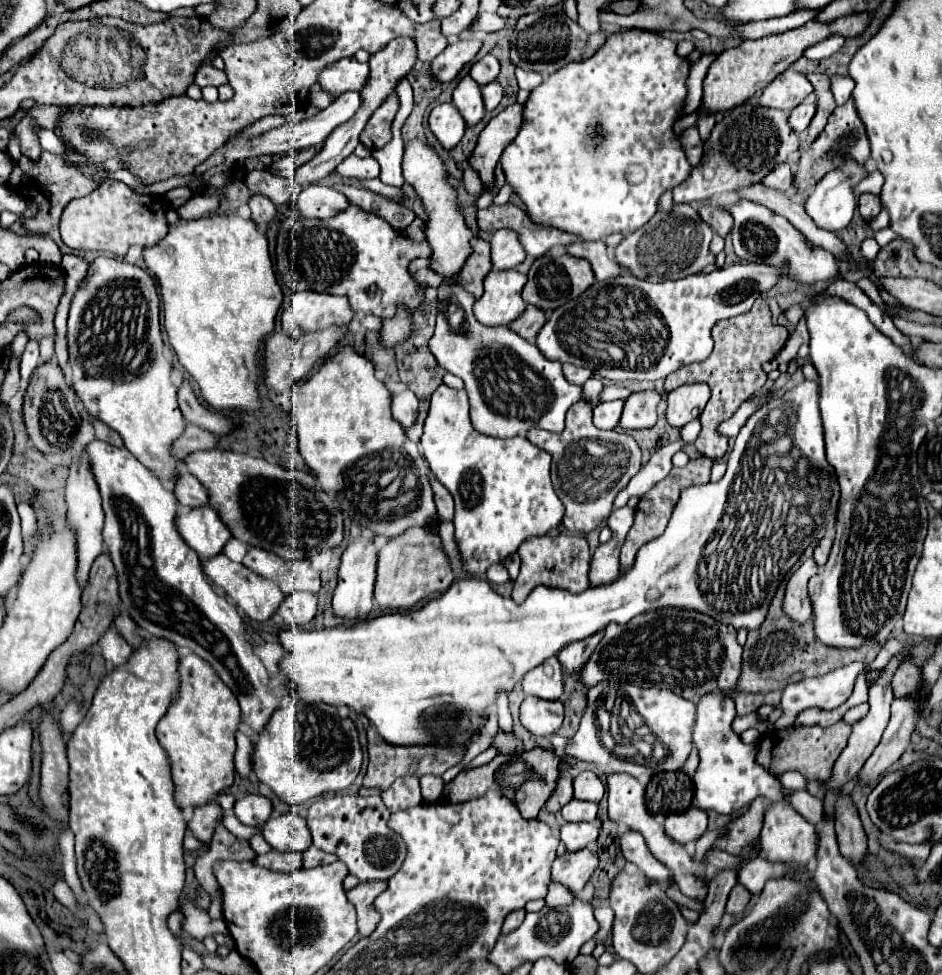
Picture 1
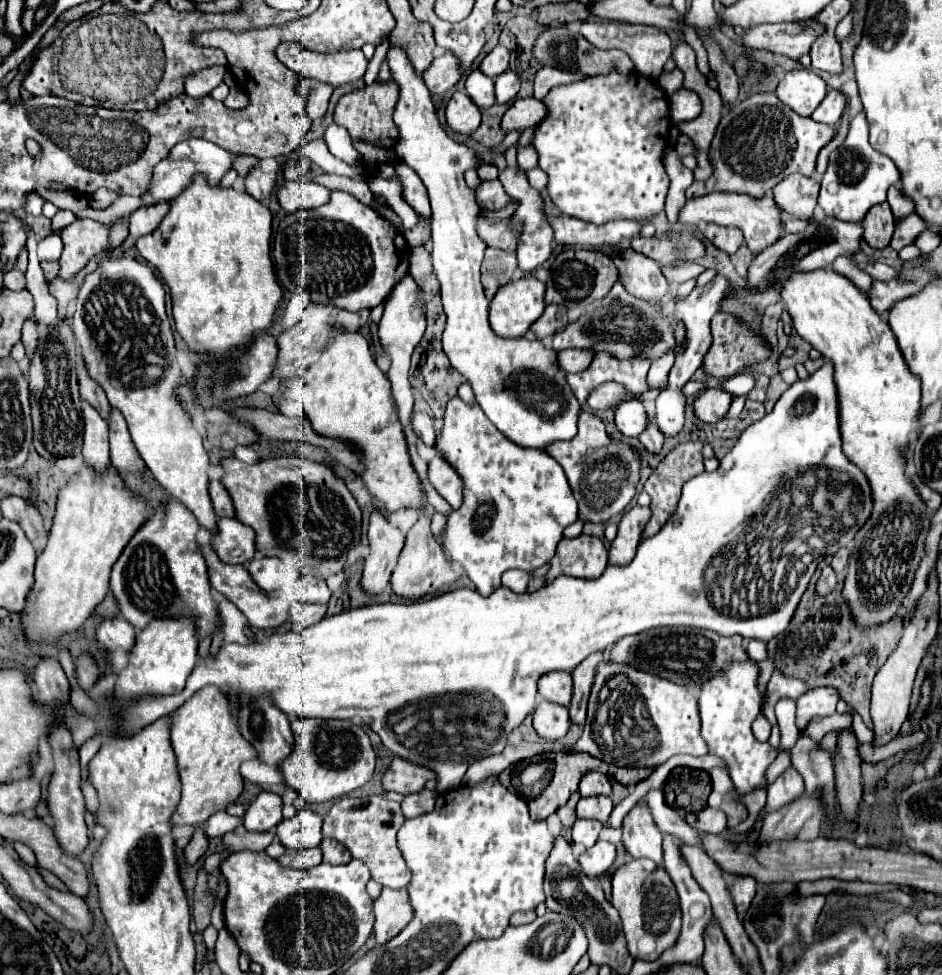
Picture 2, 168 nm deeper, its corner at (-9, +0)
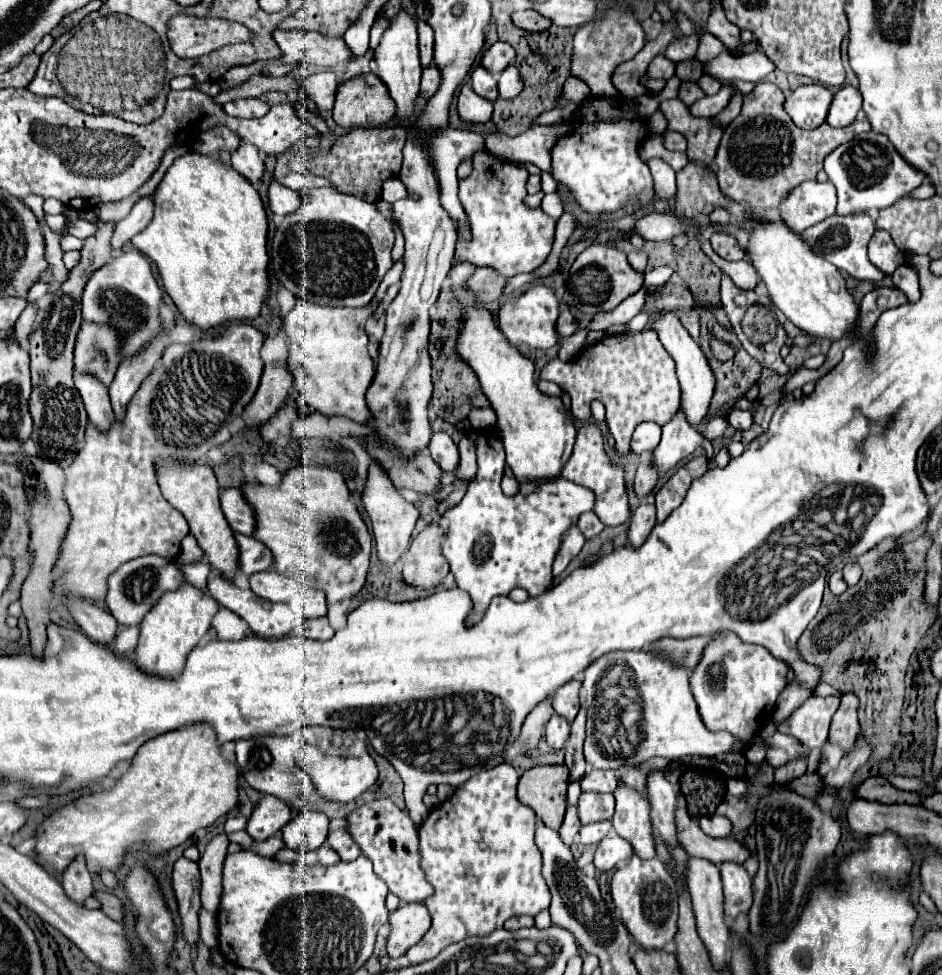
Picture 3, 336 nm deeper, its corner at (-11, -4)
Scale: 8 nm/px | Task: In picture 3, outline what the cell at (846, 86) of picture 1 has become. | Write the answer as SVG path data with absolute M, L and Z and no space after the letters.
M876 131L860 133L852 141L836 147L824 161L828 181L838 191L838 215L872 213L894 205L924 181L924 173L910 167L892 147L888 137Z

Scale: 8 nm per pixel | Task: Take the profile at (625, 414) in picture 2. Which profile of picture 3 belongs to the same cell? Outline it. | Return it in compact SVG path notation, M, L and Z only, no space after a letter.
M644 421L634 429L630 449L638 455L650 453L652 449L656 449L658 441L660 441L660 425L656 425L652 421Z

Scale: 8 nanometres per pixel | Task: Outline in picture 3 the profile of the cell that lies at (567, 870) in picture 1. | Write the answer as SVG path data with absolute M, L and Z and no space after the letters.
M608 835L604 841L600 841L600 847L596 849L594 867L598 871L610 871L622 859L630 859L632 855L634 855L632 845L626 839L618 837L618 835Z

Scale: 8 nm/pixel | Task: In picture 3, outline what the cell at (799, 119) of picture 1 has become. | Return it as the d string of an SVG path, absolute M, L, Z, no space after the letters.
M844 85L834 95L834 101L830 105L826 123L832 125L832 127L846 127L846 125L850 125L854 121L854 117L860 111L860 107L862 107L860 91L850 87L850 85Z

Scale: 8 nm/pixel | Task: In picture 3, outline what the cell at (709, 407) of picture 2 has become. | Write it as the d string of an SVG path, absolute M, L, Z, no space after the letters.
M732 409L728 413L728 423L740 431L748 429L752 425L752 413L750 411L742 411L742 409Z

